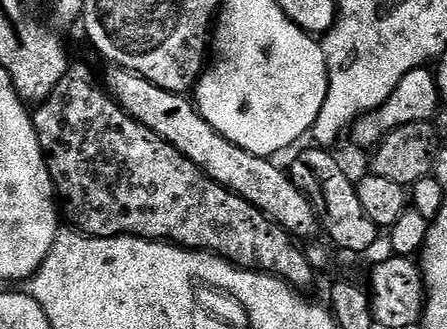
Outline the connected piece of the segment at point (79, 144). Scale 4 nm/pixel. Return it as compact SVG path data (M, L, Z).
M71 68L64 79L52 91L52 95L43 101L41 105L33 110L34 126L36 135L40 139L42 154L46 157L46 166L50 172L50 177L54 181L56 196L60 202L61 212L71 221L73 228L77 232L88 237L142 237L145 241L164 241L172 245L179 245L182 249L193 249L200 253L214 253L218 257L223 257L225 261L230 261L240 269L251 269L253 273L271 273L273 277L287 281L299 291L306 291L306 288L314 281L316 267L306 257L306 249L301 244L296 243L295 238L291 237L286 230L281 229L271 217L265 217L256 207L252 207L243 197L238 197L235 193L218 185L210 177L207 177L202 170L194 166L172 143L160 139L156 131L148 131L144 123L132 119L126 114L118 102L110 96L109 92L101 84L98 85L90 78L90 73L86 69Z

